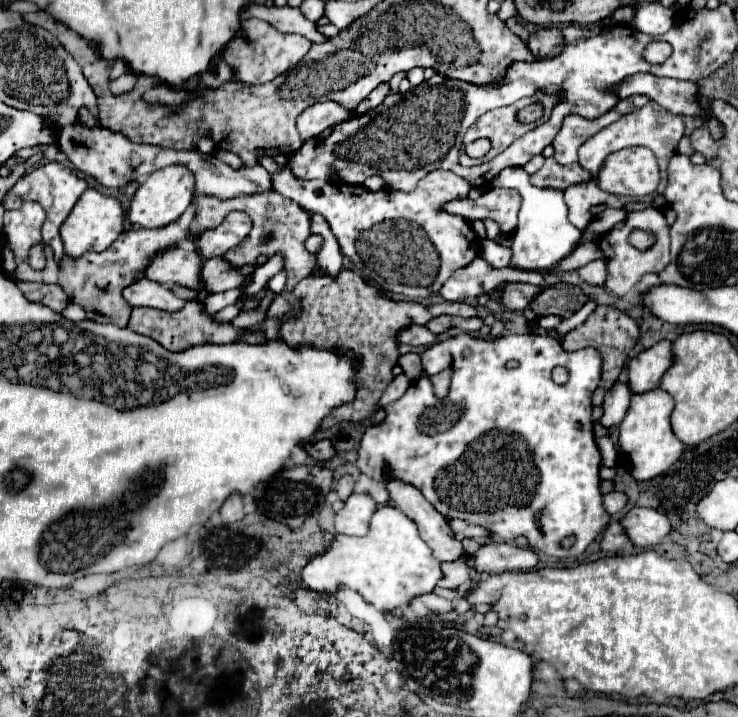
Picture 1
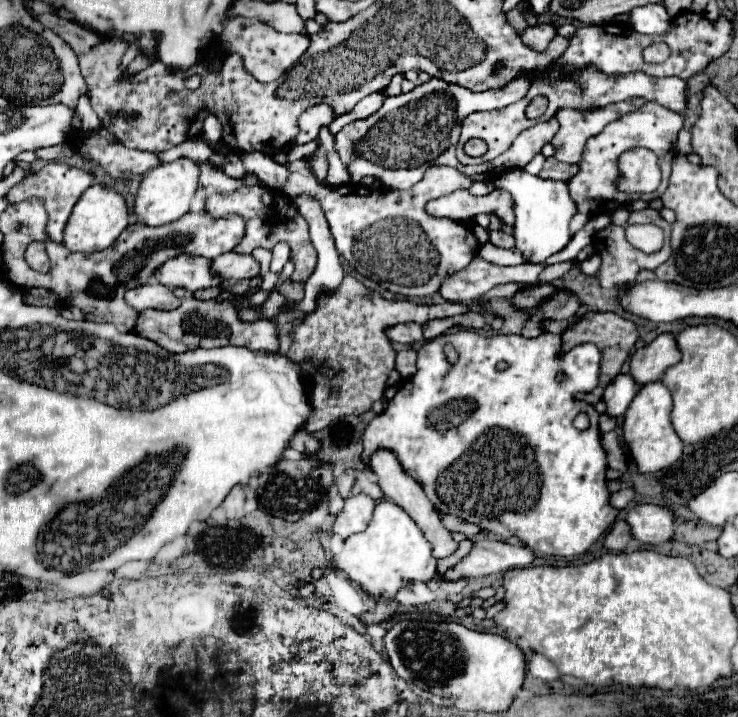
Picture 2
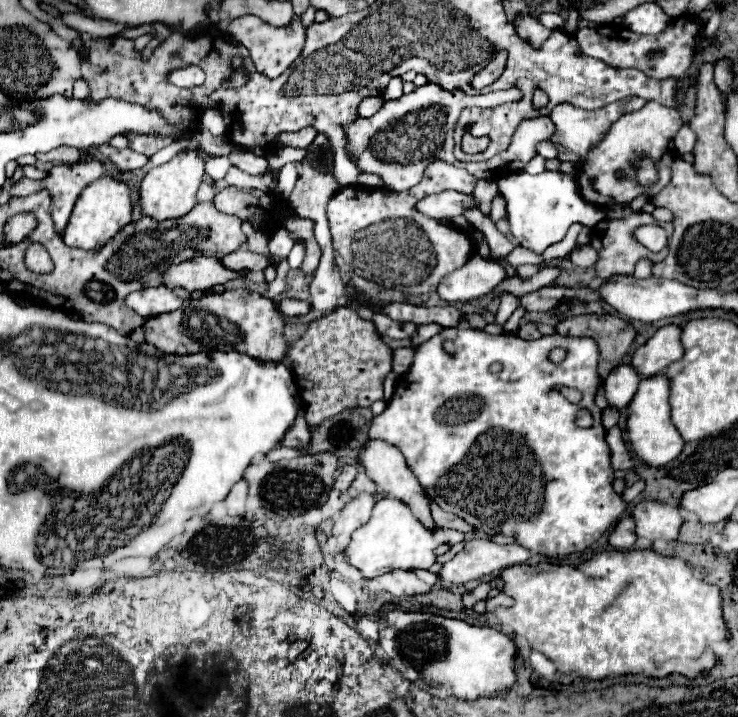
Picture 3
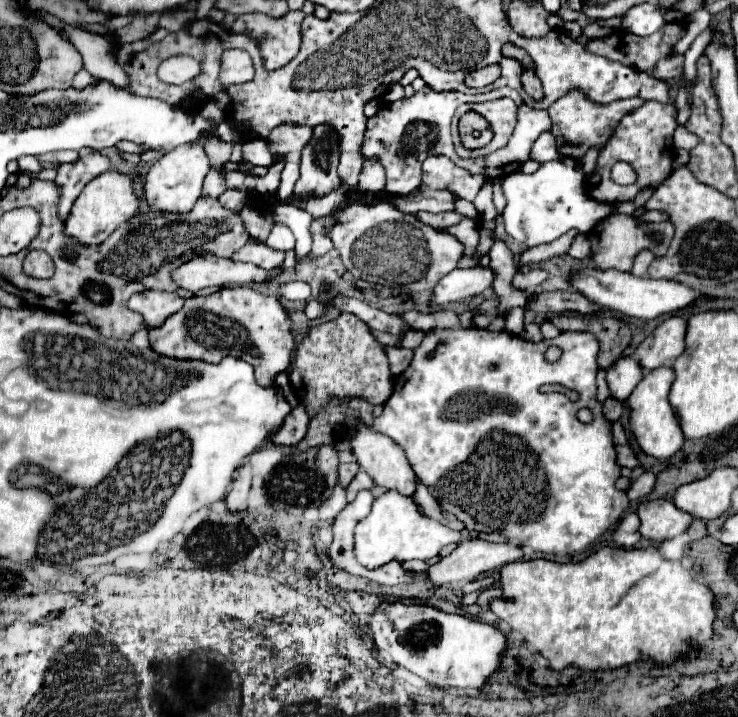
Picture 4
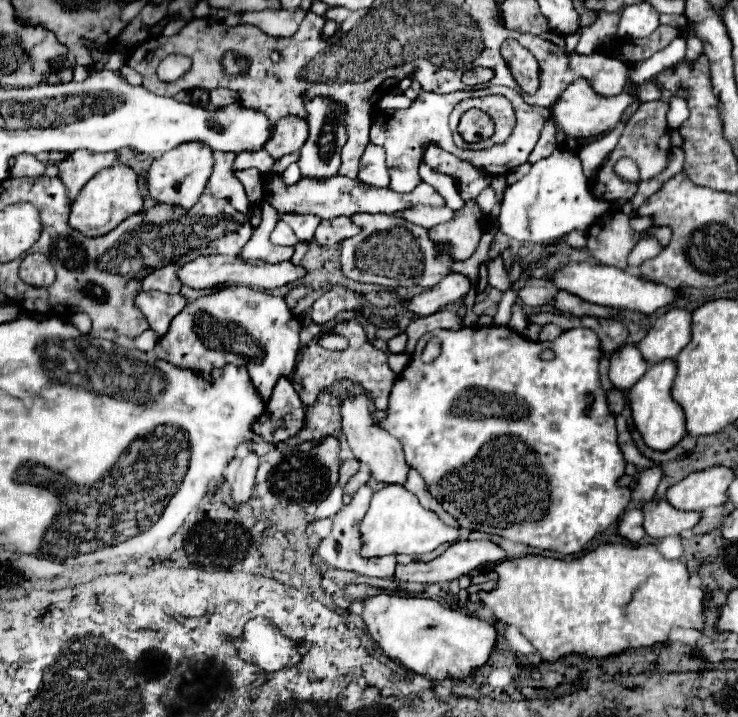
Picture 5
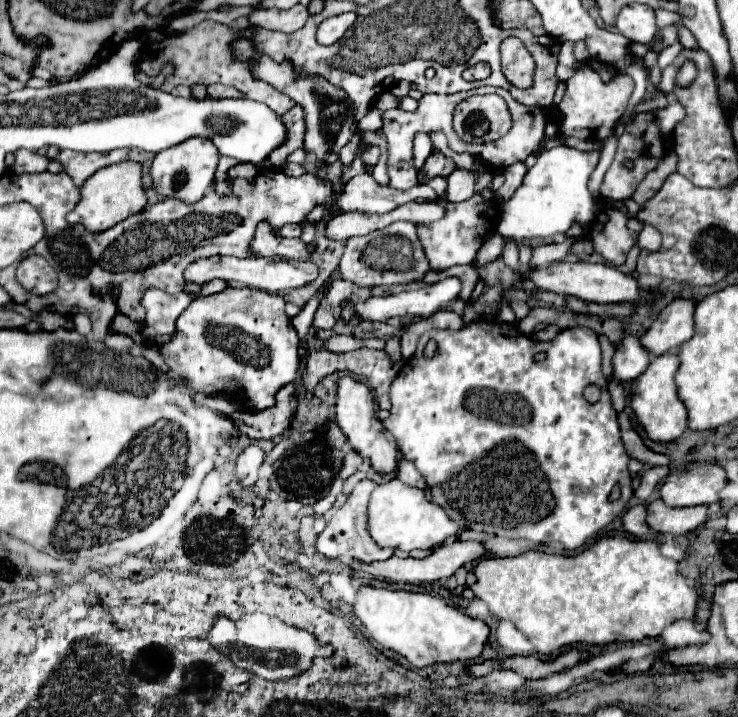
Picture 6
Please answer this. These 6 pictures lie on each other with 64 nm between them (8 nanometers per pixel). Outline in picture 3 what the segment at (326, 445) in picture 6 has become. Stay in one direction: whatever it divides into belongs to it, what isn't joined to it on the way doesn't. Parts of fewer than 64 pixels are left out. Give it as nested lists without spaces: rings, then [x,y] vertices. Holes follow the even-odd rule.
[[[330,452],[276,462],[272,466],[272,470],[266,474],[266,478],[262,480],[262,498],[266,502],[266,508],[272,512],[280,512],[282,516],[284,516],[284,512],[288,512],[290,516],[298,516],[310,508],[324,506],[332,488],[346,494],[348,488],[352,486],[354,478],[356,478],[356,474],[358,474],[358,468],[356,466],[344,466],[340,470],[340,474],[334,478],[336,466],[338,466],[338,458]]]

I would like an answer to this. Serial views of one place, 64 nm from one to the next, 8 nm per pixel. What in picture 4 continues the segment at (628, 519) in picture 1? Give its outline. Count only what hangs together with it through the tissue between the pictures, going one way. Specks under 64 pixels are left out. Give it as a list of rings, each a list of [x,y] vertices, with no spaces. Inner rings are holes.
[[[662,500],[640,504],[636,514],[640,518],[640,534],[652,540],[670,540],[682,534],[692,522],[688,512],[682,512],[672,502]]]

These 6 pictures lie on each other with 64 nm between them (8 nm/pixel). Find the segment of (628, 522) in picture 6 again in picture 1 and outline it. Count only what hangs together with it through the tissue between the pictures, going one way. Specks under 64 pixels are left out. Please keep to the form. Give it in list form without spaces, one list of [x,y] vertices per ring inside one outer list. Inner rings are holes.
[[[612,522],[612,524],[608,524],[608,528],[602,534],[600,548],[606,552],[612,552],[612,550],[618,550],[624,542],[628,542],[628,538],[626,538],[622,526],[618,522]]]

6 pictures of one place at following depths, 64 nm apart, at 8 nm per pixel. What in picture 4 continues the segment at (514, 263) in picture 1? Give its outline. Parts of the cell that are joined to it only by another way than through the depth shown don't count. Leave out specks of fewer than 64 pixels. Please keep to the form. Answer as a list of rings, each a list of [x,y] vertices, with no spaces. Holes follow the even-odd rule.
[[[570,158],[544,162],[534,174],[514,172],[506,176],[502,178],[502,192],[508,200],[502,214],[506,232],[512,238],[524,238],[528,248],[548,244],[566,234],[570,228],[588,232],[612,212],[610,204],[600,204],[586,196],[584,176],[576,170],[576,162]]]

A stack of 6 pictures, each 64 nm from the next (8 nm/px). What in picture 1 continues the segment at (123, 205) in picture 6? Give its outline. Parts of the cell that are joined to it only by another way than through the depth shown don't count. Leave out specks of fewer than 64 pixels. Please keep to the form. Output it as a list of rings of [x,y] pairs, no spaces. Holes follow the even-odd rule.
[[[88,188],[78,198],[70,216],[60,226],[60,236],[64,240],[64,252],[70,258],[78,258],[78,256],[82,256],[84,252],[90,252],[90,250],[102,252],[118,238],[122,228],[124,228],[124,212],[122,212],[120,204],[110,196],[102,196],[96,190]]]

